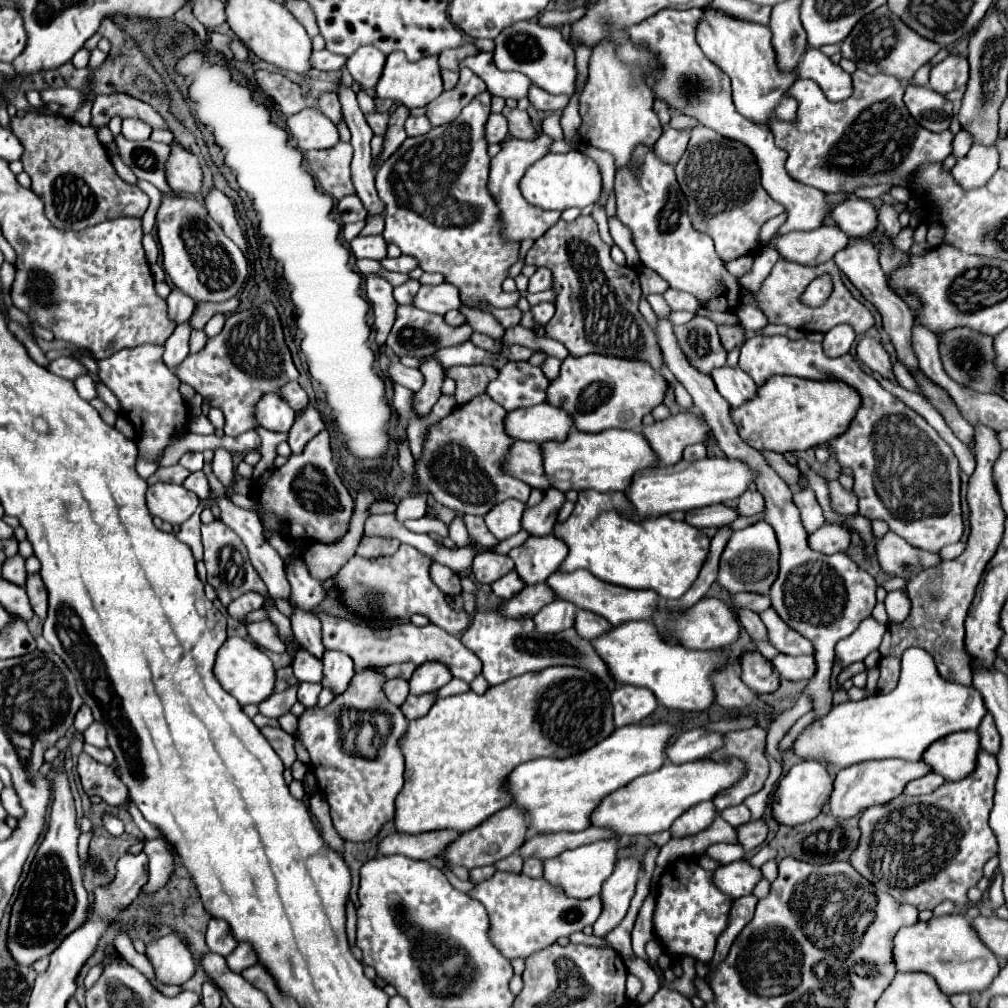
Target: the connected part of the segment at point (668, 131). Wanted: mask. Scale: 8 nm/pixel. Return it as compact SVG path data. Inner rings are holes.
M665 128L661 138L655 142L653 150L659 154L659 160L675 166L679 162L679 156L683 156L689 142L689 132L677 132L675 128Z

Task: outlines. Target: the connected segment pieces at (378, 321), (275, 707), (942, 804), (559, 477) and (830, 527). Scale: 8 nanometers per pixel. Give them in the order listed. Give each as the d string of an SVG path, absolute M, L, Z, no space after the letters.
M365 274L365 294L375 314L375 322L373 322L373 328L377 334L375 340L379 346L383 346L395 322L397 302L393 298L393 286L379 274Z
M297 686L285 690L281 694L275 694L259 704L259 712L267 718L279 718L279 716L287 714L291 710L291 706L297 702L295 694L297 694Z
M979 750L975 770L957 782L945 782L925 796L897 796L883 806L871 806L859 820L861 840L851 856L851 866L863 874L877 890L889 892L895 900L913 904L917 910L933 910L943 900L967 908L967 890L983 878L985 862L997 854L997 838L989 826L997 780L997 760L991 752Z
M571 430L567 434L567 440L563 442L543 442L543 464L545 464L545 476L551 482L553 488L561 492L569 490L597 490L597 492L609 492L609 490L625 490L631 476L637 470L643 470L647 466L655 466L655 454L649 448L647 440L639 436L635 430L607 430L599 434L587 434Z
M823 524L817 532L809 534L809 546L823 554L845 552L851 544L851 532L839 524Z

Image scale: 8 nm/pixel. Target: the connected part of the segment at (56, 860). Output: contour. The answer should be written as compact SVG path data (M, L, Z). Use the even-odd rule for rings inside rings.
M55 764L53 768L51 786L53 802L47 832L11 912L9 950L17 964L33 964L39 958L49 956L71 932L75 932L75 928L79 928L79 924L83 924L83 920L87 920L89 896L83 886L83 870L77 856L79 830L75 824L75 806L67 772L61 764Z

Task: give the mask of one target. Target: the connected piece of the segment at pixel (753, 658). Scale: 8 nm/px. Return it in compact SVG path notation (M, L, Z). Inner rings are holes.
M759 652L743 654L741 680L757 694L773 694L779 688L779 674L775 672L773 664Z

